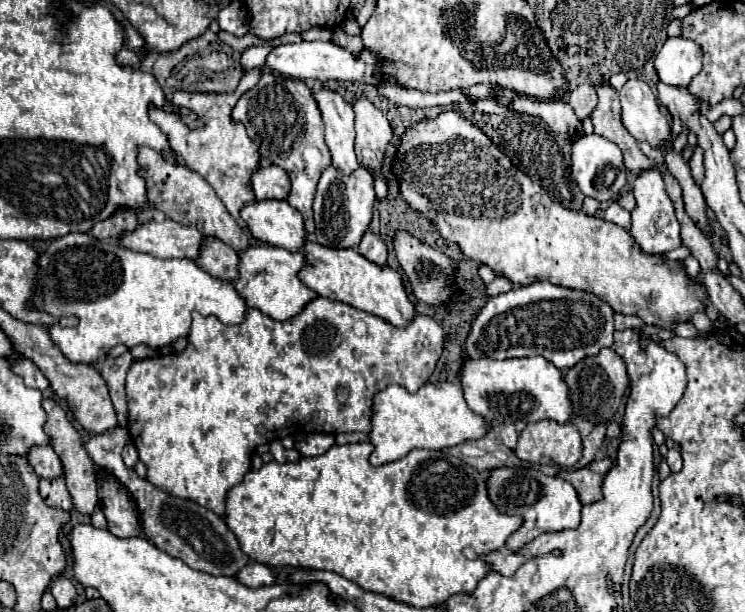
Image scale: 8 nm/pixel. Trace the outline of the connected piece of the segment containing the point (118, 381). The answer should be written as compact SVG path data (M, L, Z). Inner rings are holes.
M131 352L117 358L107 358L101 366L101 376L109 386L109 394L125 394L125 376L133 364Z

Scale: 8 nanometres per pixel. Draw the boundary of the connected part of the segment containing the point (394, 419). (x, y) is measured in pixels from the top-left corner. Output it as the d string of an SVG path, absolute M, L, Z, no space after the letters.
M427 382L417 394L409 394L401 386L387 386L383 392L379 392L379 396L375 396L373 430L369 434L369 440L375 446L371 464L381 466L387 462L397 462L413 448L441 450L465 440L477 440L489 430L489 422L469 410L463 398L463 386L459 382Z

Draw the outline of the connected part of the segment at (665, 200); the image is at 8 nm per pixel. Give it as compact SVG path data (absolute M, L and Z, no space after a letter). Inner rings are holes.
M655 170L641 172L635 178L633 194L637 200L637 206L631 212L631 218L633 218L631 236L635 238L635 244L641 248L641 252L643 254L663 254L663 252L669 252L673 248L679 248L681 246L679 222L675 218L673 204L665 192L665 184L663 184L663 178L659 176L659 172L655 172Z

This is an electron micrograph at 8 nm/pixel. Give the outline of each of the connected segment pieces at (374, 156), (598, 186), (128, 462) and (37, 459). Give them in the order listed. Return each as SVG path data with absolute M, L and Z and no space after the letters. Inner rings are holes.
M357 98L353 104L355 112L355 154L361 164L379 172L383 152L393 136L385 114L375 108L367 98Z
M599 134L581 136L581 138L577 138L573 142L573 146L571 146L571 170L573 170L573 178L577 180L577 186L581 188L581 192L585 196L593 196L593 198L597 198L601 202L617 198L621 188L627 182L627 172L623 168L623 154L621 154L621 150L617 148L617 144L613 144L611 140L607 140L607 138L599 136ZM605 168L613 168L613 172L615 172L613 180L607 180L603 176Z
M129 444L129 446L125 446L123 448L123 462L125 462L125 466L129 468L129 470L133 470L135 468L135 464L137 464L137 460L139 460L139 454L137 454L137 448L133 446L133 444Z
M31 446L27 452L27 460L39 478L63 476L61 460L51 446Z

